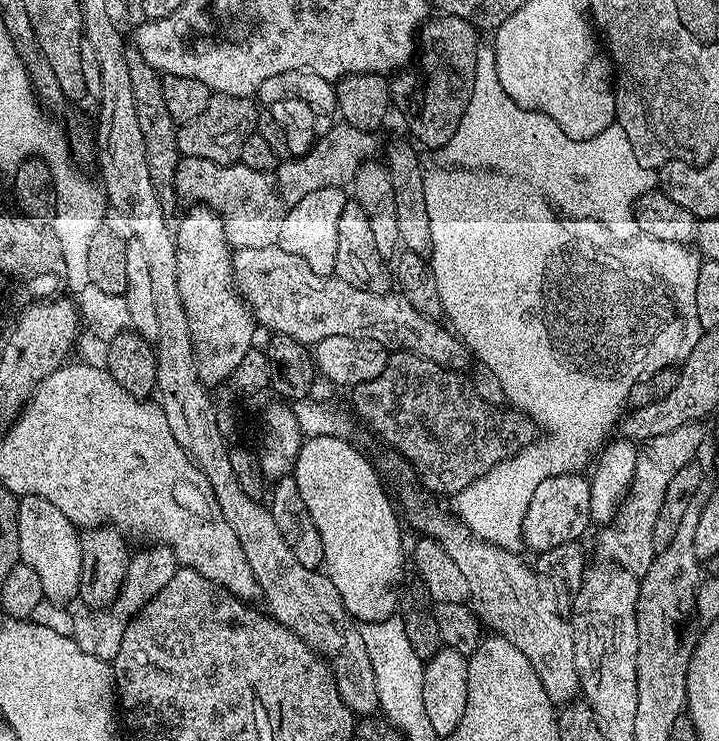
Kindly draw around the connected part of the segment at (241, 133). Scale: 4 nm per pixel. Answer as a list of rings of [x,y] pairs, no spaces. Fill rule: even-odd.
[[[214,94],[206,102],[206,110],[198,118],[179,125],[176,130],[176,141],[181,157],[202,158],[215,164],[234,164],[240,159],[242,142],[253,135],[258,128],[257,105],[246,96],[221,96]]]

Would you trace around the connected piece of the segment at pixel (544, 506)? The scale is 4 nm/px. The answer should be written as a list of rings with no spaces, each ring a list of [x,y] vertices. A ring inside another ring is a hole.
[[[566,473],[547,478],[538,485],[530,500],[526,516],[522,519],[521,534],[523,547],[533,548],[539,554],[566,542],[577,542],[587,528],[590,528],[590,486],[589,477],[584,474]]]

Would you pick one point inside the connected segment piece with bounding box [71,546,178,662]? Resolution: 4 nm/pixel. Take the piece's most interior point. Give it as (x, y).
(99, 631)

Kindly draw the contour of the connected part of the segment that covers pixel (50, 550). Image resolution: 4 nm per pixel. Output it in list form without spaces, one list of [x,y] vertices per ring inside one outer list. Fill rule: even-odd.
[[[37,496],[19,497],[18,506],[18,546],[20,547],[20,559],[26,566],[38,574],[42,582],[45,600],[53,600],[55,604],[67,605],[68,600],[75,601],[80,594],[80,579],[82,578],[82,550],[80,549],[81,533],[76,525],[54,506],[54,502],[46,502],[46,498]]]

